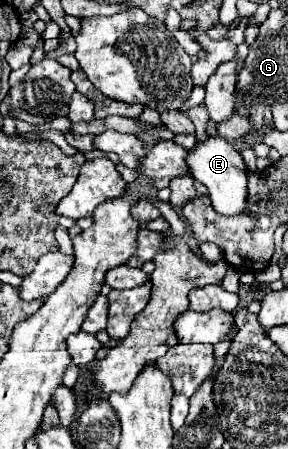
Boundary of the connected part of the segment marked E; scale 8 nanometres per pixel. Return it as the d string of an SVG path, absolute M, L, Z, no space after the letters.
M208 137L204 143L198 143L190 149L188 155L190 175L208 187L212 207L226 217L236 217L246 211L248 205L248 169L242 155L224 139Z

